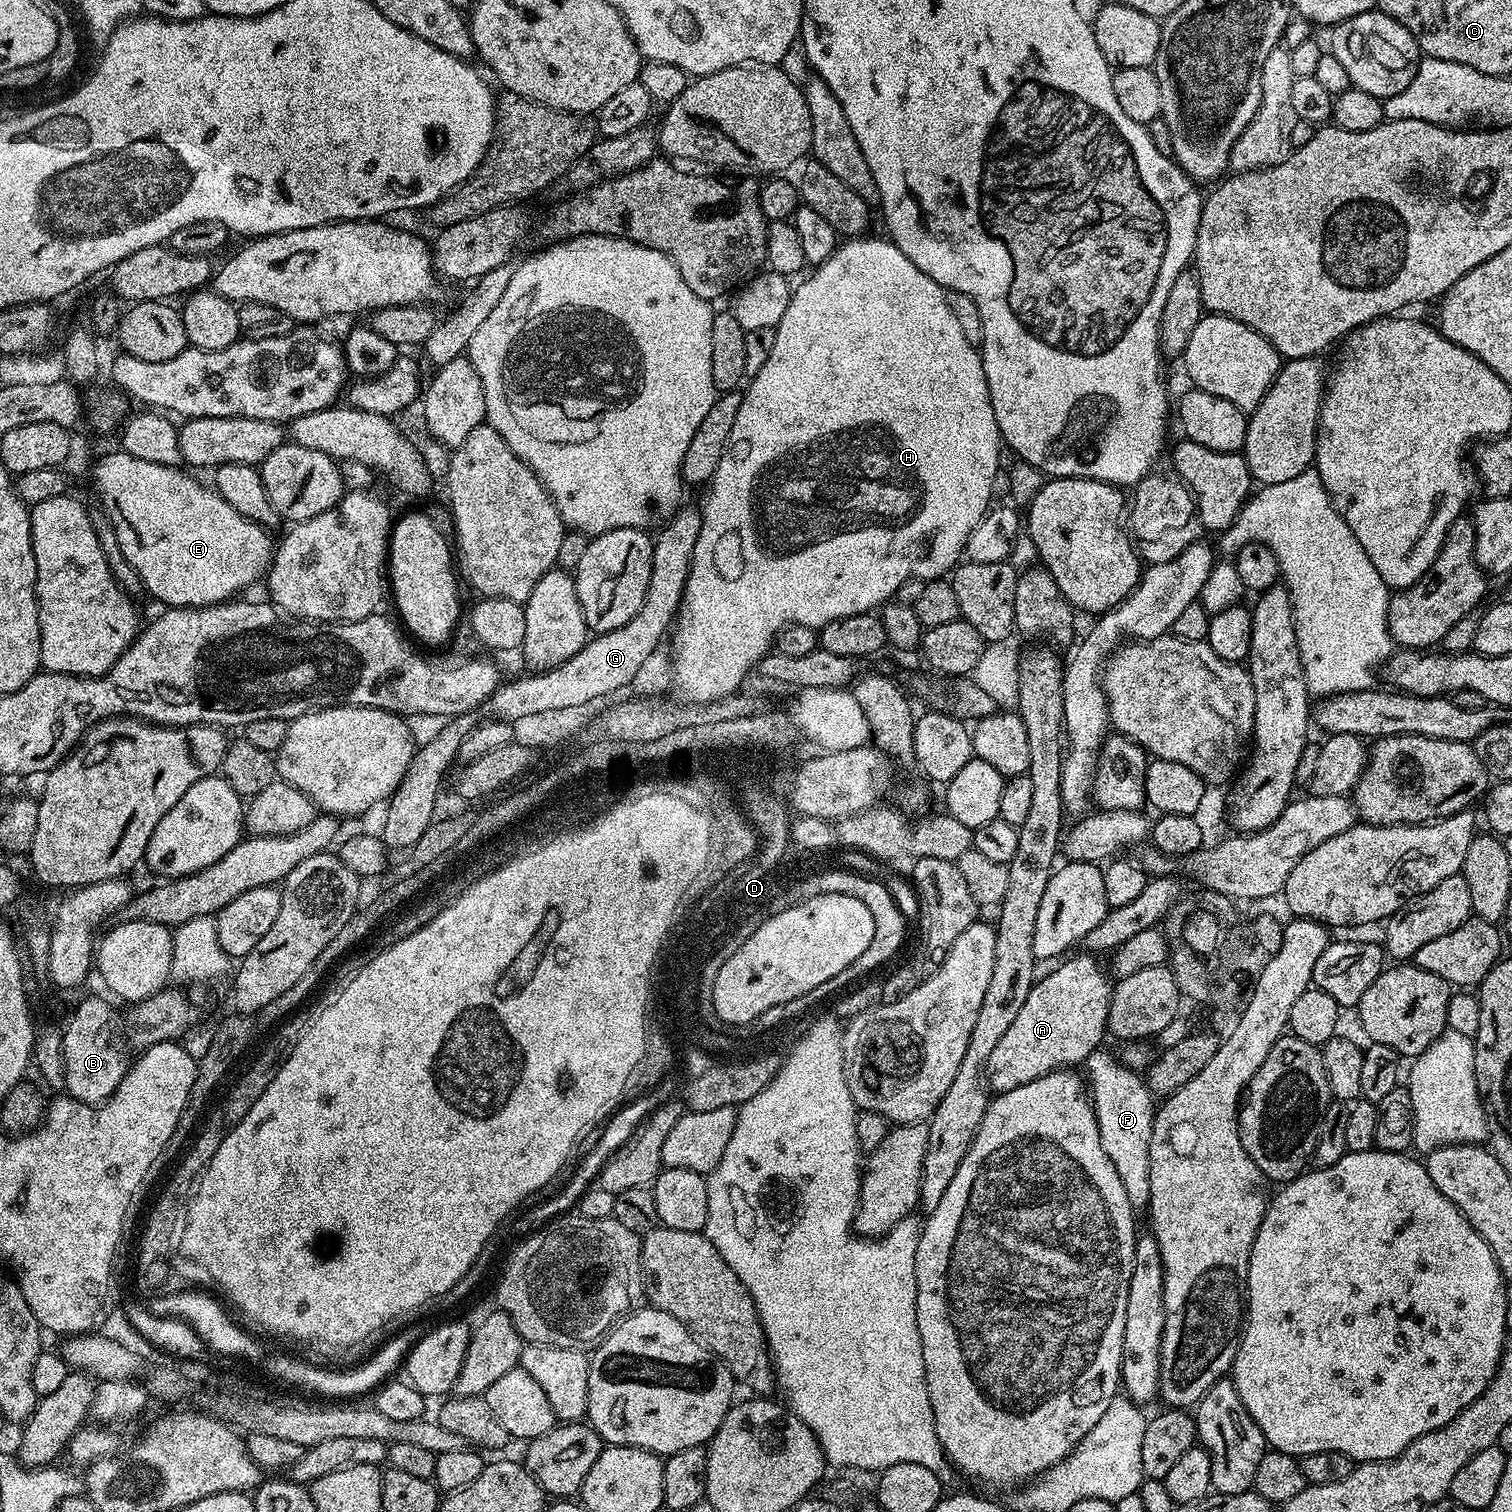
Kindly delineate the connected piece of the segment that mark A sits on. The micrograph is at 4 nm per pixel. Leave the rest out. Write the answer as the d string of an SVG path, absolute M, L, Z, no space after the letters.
M1083 955L1057 963L1053 972L1043 973L1033 984L1018 1018L1002 1034L988 1059L986 1079L993 1093L1018 1090L1018 1086L1026 1086L1039 1076L1083 1065L1087 1056L1104 1044L1114 984L1095 955Z

